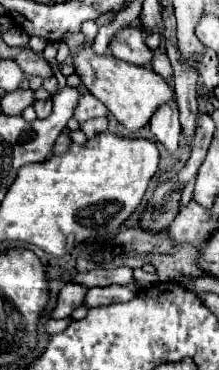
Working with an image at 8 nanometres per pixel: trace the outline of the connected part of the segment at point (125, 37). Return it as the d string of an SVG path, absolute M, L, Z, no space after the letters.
M128 25L112 37L108 47L110 47L110 51L116 59L122 59L122 61L132 63L132 65L146 67L152 59L152 51L146 47L144 37L146 35L138 27Z

